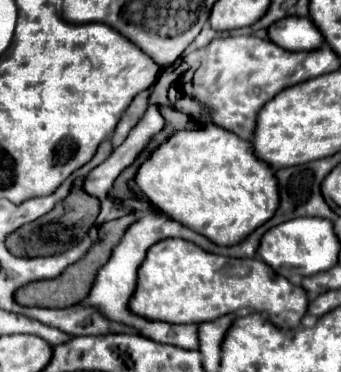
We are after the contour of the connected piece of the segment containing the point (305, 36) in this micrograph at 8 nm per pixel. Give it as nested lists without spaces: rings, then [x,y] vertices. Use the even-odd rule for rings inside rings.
[[[288,16],[272,24],[272,28],[268,28],[268,38],[280,48],[292,52],[310,52],[324,44],[324,36],[316,32],[316,24],[312,24],[310,18],[296,16]]]

